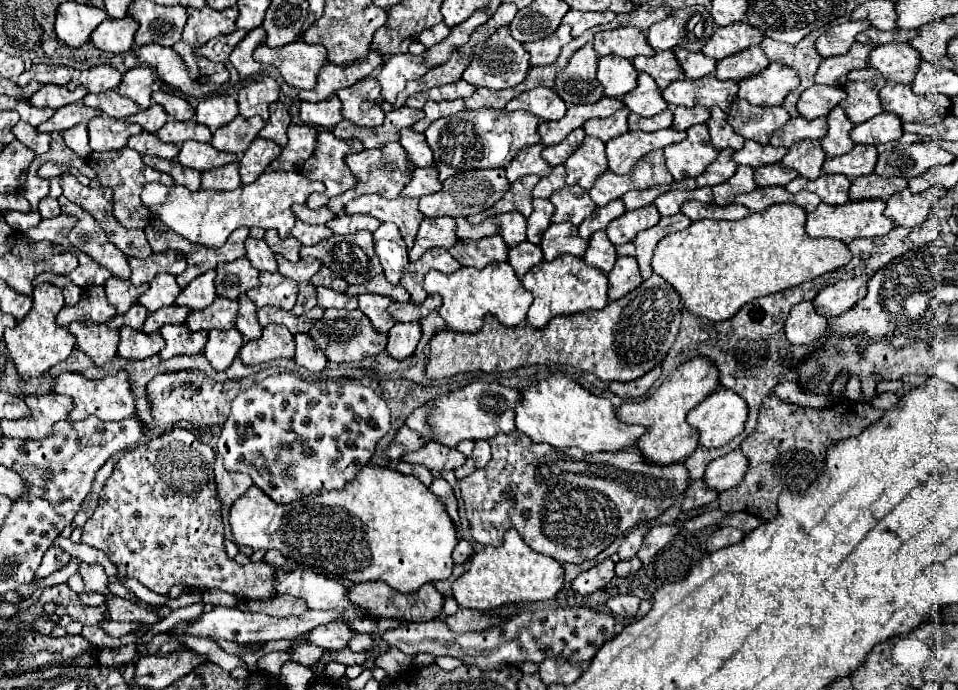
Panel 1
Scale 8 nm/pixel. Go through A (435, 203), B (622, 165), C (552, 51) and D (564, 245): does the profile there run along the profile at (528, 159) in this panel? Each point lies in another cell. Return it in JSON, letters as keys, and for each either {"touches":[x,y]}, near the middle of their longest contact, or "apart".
{"A":{"touches":[506,175]},"B":"apart","C":"apart","D":"apart"}

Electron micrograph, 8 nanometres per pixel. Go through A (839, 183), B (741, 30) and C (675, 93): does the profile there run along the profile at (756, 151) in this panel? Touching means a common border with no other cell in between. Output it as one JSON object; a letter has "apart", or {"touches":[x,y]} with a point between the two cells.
{"A":"apart","B":"apart","C":"apart"}

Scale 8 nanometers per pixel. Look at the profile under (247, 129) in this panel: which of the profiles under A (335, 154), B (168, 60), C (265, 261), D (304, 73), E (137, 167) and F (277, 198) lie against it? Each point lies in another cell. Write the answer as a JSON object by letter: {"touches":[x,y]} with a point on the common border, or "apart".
{"A":"apart","B":"apart","C":"apart","D":"apart","E":"apart","F":"apart"}

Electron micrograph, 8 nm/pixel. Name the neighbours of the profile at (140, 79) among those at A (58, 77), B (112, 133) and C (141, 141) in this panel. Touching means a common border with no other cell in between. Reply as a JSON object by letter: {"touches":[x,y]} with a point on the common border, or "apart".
{"A":"apart","B":"apart","C":"apart"}

